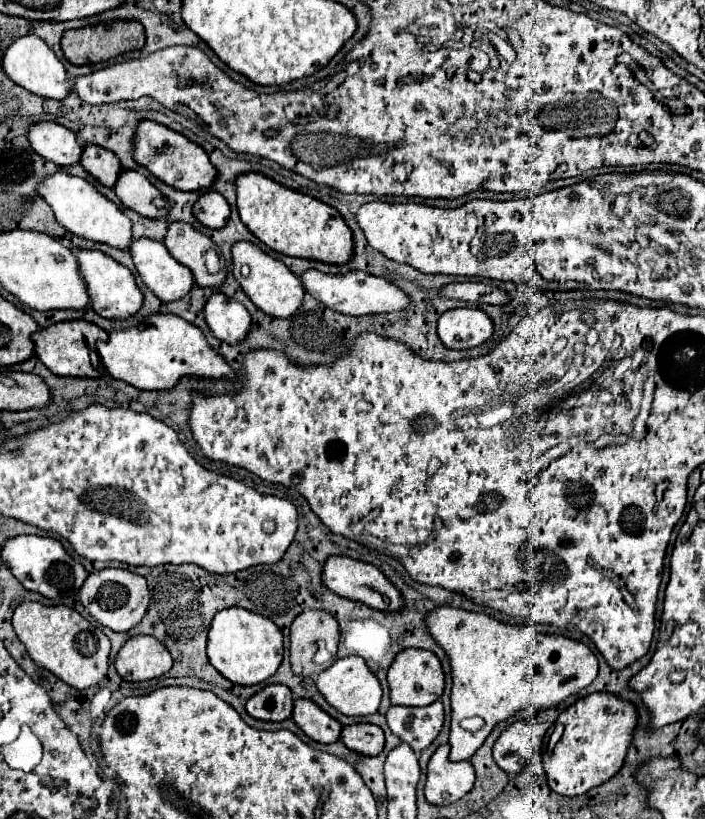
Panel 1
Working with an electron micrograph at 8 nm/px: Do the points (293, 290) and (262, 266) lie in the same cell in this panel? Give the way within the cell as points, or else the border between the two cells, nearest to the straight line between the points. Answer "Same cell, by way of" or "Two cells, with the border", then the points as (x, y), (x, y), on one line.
Same cell, by way of (280, 277)

